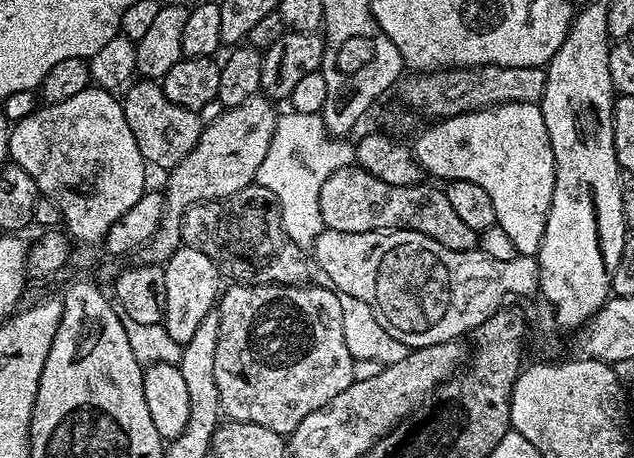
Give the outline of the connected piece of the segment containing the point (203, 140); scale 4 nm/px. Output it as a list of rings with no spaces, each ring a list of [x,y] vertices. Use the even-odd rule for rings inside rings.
[[[261,93],[249,95],[240,105],[225,108],[216,121],[203,126],[192,153],[188,153],[188,157],[184,157],[184,161],[175,167],[169,168],[167,175],[170,176],[166,179],[164,190],[162,226],[153,239],[141,248],[141,262],[165,265],[172,253],[183,246],[182,218],[193,203],[223,199],[255,182],[256,169],[260,169],[260,164],[264,162],[264,153],[268,153],[268,145],[272,145],[278,124],[279,112],[274,111],[274,107],[275,104]]]

